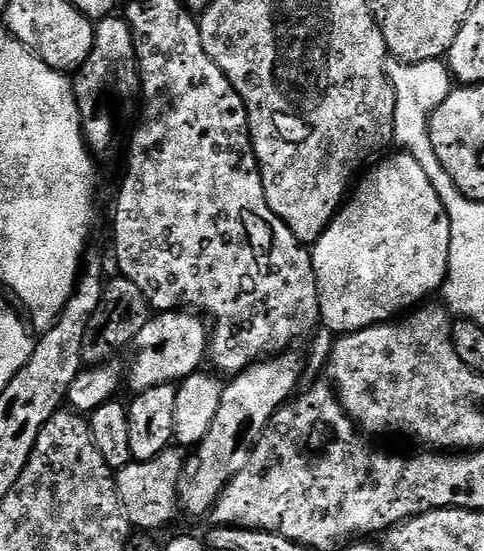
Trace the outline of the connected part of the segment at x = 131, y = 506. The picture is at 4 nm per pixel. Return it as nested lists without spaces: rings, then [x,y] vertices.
[[[171,446],[156,458],[131,462],[128,466],[117,469],[118,497],[124,514],[135,529],[162,528],[165,524],[172,523],[174,515],[180,512],[178,483],[182,481],[184,465],[177,450],[179,451],[177,447]]]

